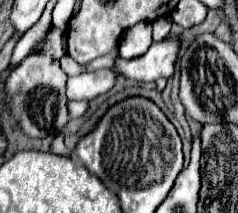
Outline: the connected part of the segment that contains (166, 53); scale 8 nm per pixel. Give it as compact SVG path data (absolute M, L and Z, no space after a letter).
M178 36L166 38L158 44L152 44L144 56L132 60L116 60L116 70L136 82L154 82L156 78L172 78L176 56L180 50Z

